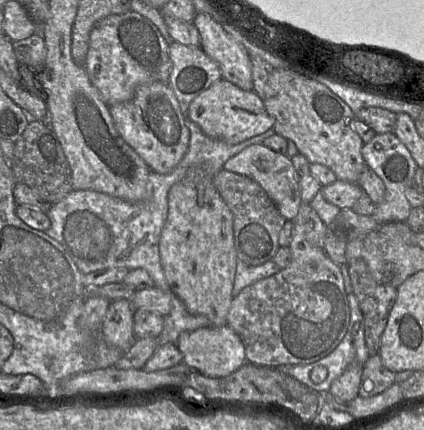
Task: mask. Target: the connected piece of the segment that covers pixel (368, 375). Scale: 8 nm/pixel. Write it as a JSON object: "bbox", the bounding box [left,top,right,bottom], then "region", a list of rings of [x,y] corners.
{"bbox":[358,354,396,397],"region":[[[380,354],[370,356],[363,366],[358,395],[371,397],[382,393],[395,382],[396,373],[383,365]]]}

